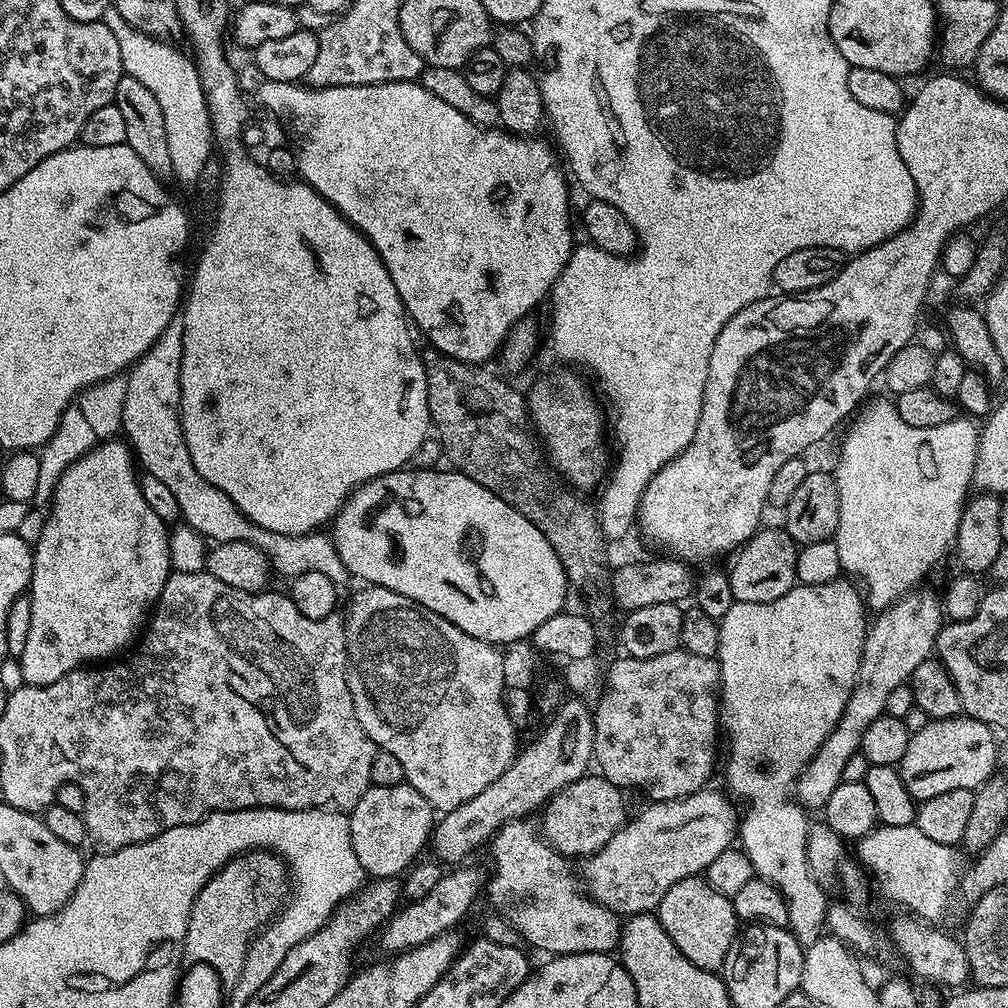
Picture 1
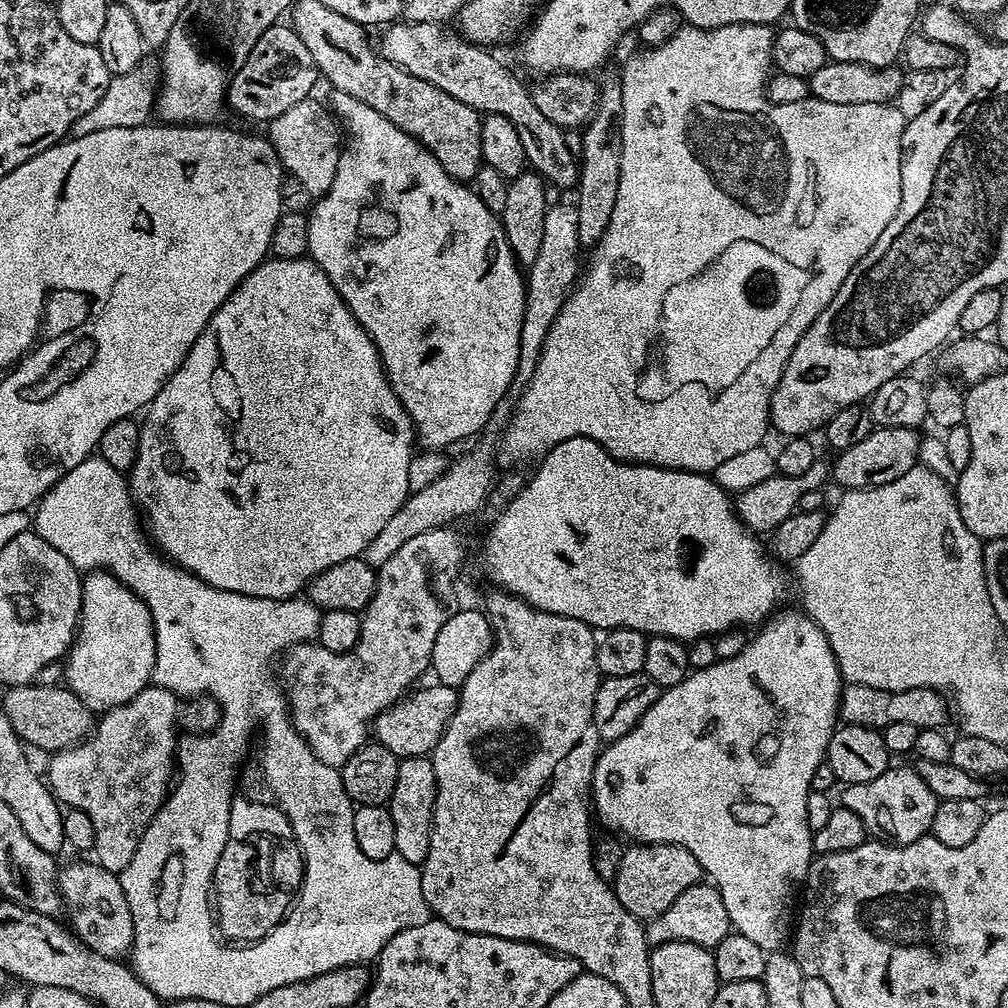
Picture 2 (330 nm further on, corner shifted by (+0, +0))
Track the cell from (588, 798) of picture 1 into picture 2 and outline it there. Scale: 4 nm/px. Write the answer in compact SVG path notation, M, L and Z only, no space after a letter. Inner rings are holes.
M633 843L632 848L628 848L618 856L620 865L618 866L617 876L614 881L616 897L634 918L641 922L647 922L658 918L662 910L667 910L682 894L682 890L690 890L690 886L701 883L702 873L698 858L690 854L677 844L642 844Z

